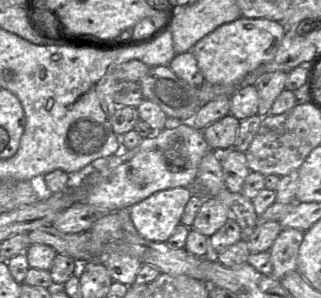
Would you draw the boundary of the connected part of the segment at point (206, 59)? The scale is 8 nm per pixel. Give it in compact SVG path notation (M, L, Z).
M240 17L203 37L193 46L191 52L196 58L205 83L239 85L247 74L274 58L285 32L286 27L282 22Z

